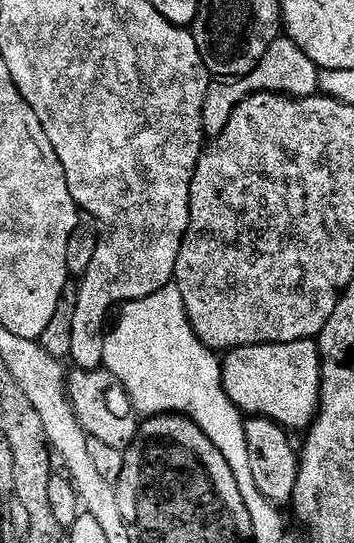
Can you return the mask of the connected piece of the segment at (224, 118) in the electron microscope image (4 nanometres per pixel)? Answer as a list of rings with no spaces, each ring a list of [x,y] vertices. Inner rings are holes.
[[[279,37],[277,41],[264,53],[262,60],[252,69],[252,73],[241,79],[211,82],[208,93],[204,97],[202,110],[202,130],[207,136],[219,135],[228,125],[232,113],[249,95],[259,95],[261,91],[271,91],[273,95],[288,95],[291,99],[307,99],[310,95],[319,94],[319,67],[311,61],[304,49],[297,47],[289,37]]]

